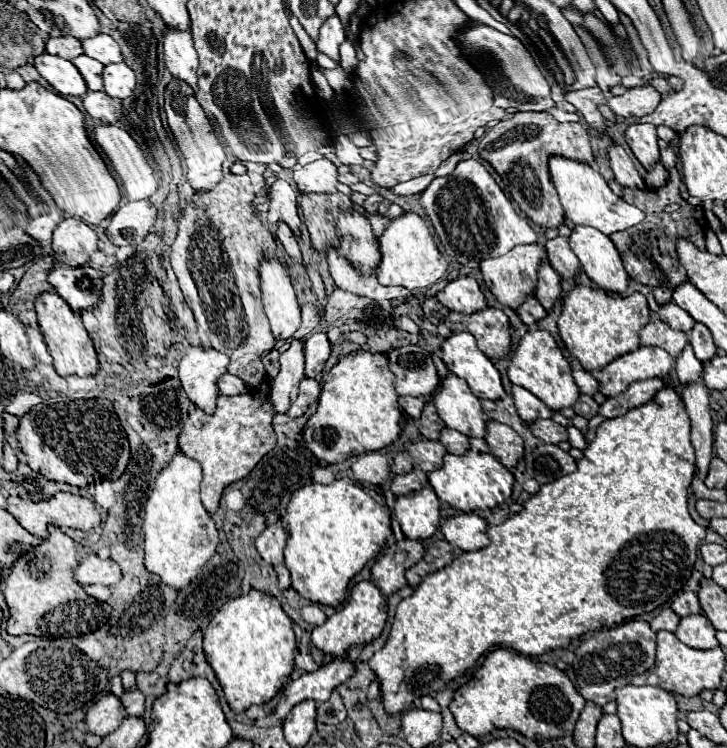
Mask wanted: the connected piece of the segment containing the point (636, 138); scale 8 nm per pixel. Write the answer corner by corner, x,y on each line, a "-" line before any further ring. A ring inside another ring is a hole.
633,124
625,130
625,140
633,150
635,158
641,162
645,170
649,170
659,160
657,132
651,124

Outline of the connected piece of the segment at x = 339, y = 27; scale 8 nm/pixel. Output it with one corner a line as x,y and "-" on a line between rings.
331,16
321,26
317,50
331,56
335,62
339,62
339,46
343,40
345,40
345,28
337,16

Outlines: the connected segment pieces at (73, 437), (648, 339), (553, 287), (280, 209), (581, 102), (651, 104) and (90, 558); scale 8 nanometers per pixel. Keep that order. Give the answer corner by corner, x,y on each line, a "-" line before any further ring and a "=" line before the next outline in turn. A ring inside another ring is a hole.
67,396
47,398
31,408
19,422
17,440
33,472
53,482
77,486
77,476
85,472
95,482
117,480
129,462
127,434
107,398
67,400
-
83,466
83,470
79,470
=
653,318
643,330
641,330
641,344
645,346
659,346
667,350
673,358
677,358
683,348
689,344
689,338
681,330
673,330
665,322
=
543,262
537,272
535,298
547,312
551,312
551,308
559,296
561,296
561,276
551,268
549,262
=
277,180
271,186
269,214
271,214
271,218
285,222
297,238
301,236
301,220
299,220
299,214
297,214
297,194
287,180
=
585,88
585,90
565,92
565,100
569,100
571,104
575,104
577,112
581,112
581,116
587,120
587,124
591,124
597,130
603,130
605,128
603,126
605,118
597,110
599,104
605,104
607,102
603,90
599,90
599,88
=
645,84
645,86
635,86
629,88
623,96
613,96
607,104
613,110
615,116
621,118
641,118
645,114
651,114
661,100
661,94
=
87,554
75,570
75,580
81,586
87,586
87,584
111,586
121,580
121,570
111,558
103,559
97,554

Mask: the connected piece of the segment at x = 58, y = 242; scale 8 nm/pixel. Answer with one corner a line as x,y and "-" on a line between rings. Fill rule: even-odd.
63,218
53,232
55,258
67,266
83,266
97,250
97,234
79,218

